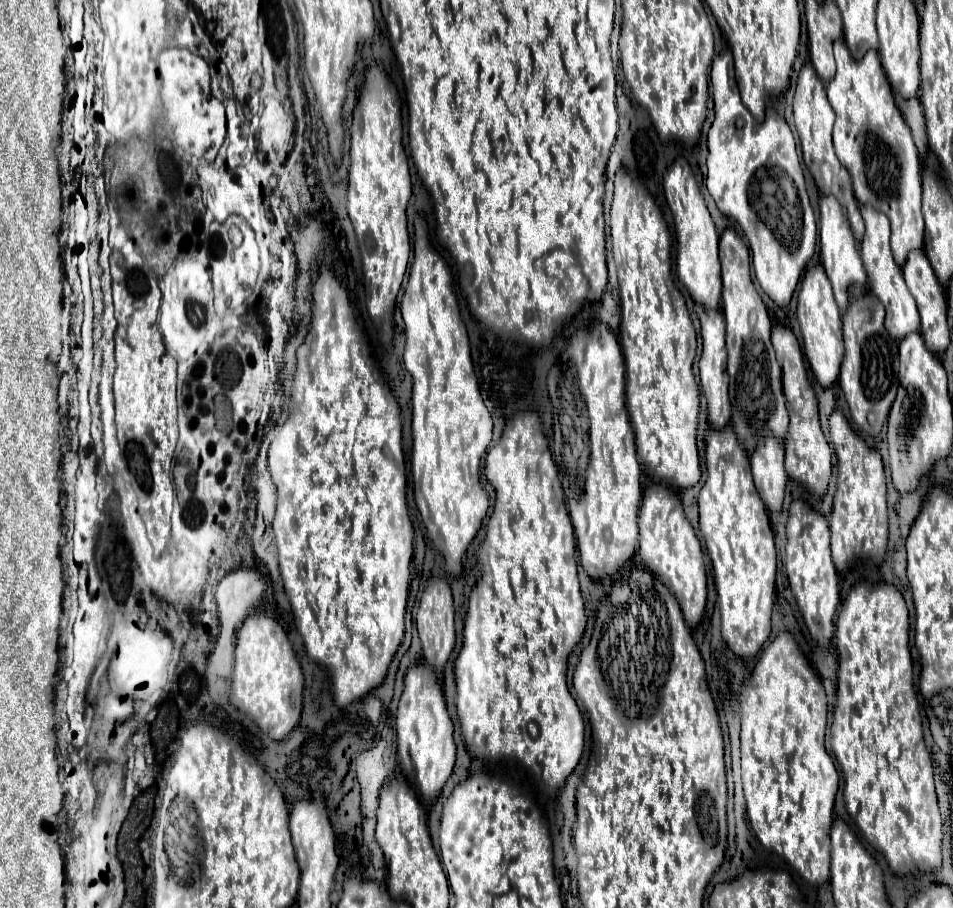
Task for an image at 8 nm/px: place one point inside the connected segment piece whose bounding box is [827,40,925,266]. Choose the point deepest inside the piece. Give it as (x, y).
(871, 139)

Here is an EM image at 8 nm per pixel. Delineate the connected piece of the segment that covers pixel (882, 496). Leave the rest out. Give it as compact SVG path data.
M833 410L829 418L829 434L837 454L837 492L831 512L831 552L837 570L861 558L865 552L875 556L875 562L881 564L887 550L887 480L881 454L871 454L867 442L857 436L841 410Z

